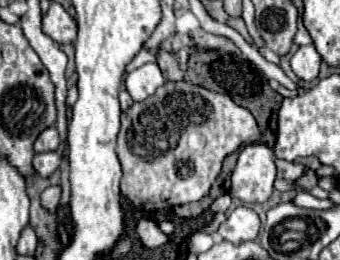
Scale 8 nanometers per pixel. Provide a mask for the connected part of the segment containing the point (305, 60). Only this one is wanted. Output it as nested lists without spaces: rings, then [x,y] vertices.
[[[308,44],[308,46],[300,46],[294,56],[292,56],[292,70],[294,74],[304,80],[304,82],[312,82],[318,78],[318,72],[320,72],[320,54],[318,50],[314,48],[314,44]]]

